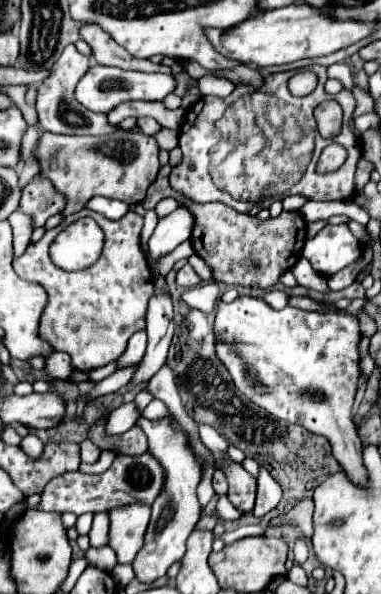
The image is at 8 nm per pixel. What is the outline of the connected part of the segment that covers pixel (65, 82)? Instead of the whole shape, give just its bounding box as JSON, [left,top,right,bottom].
[35,45,119,135]

